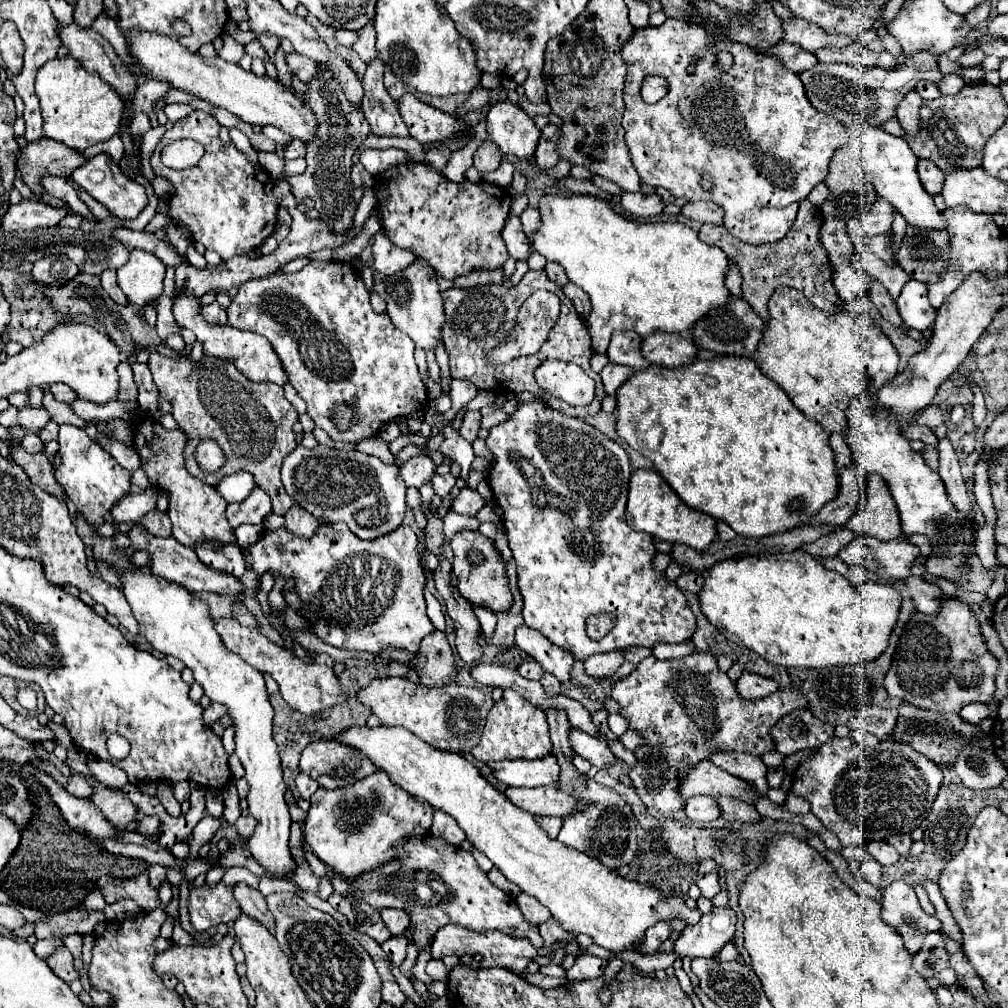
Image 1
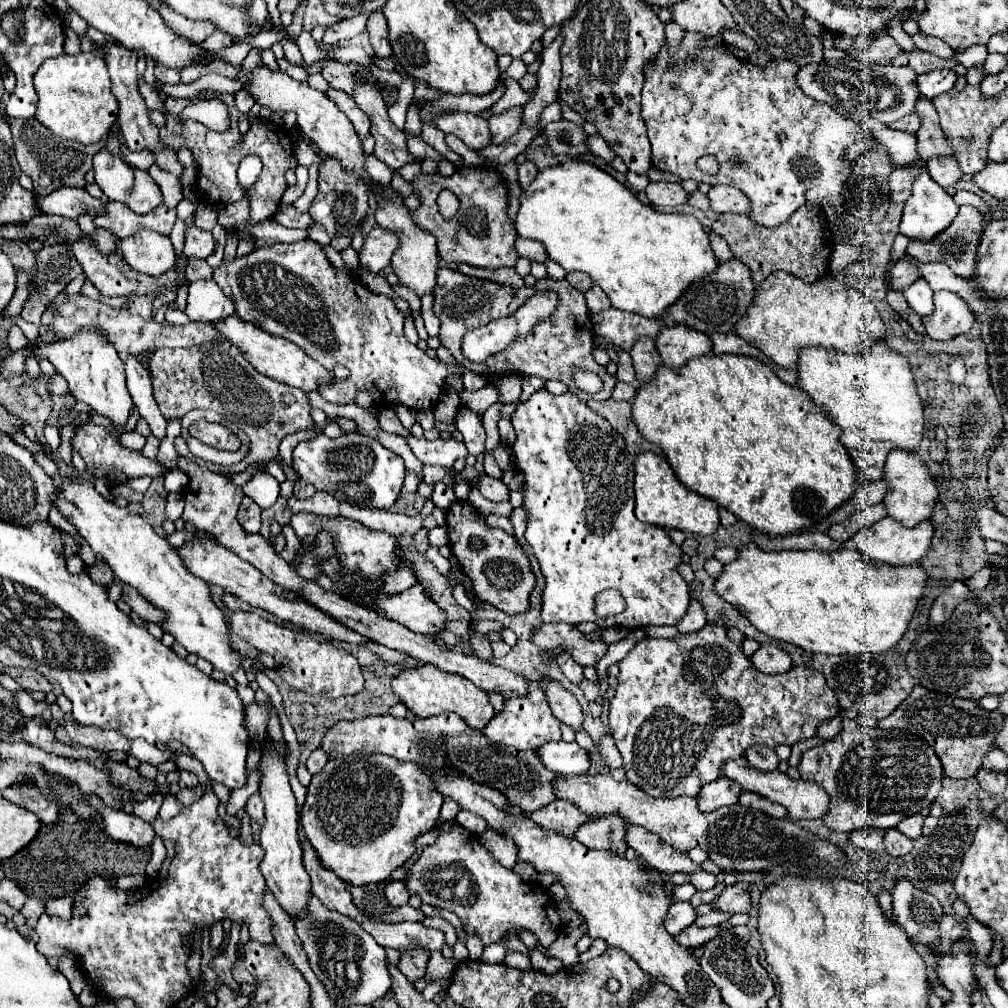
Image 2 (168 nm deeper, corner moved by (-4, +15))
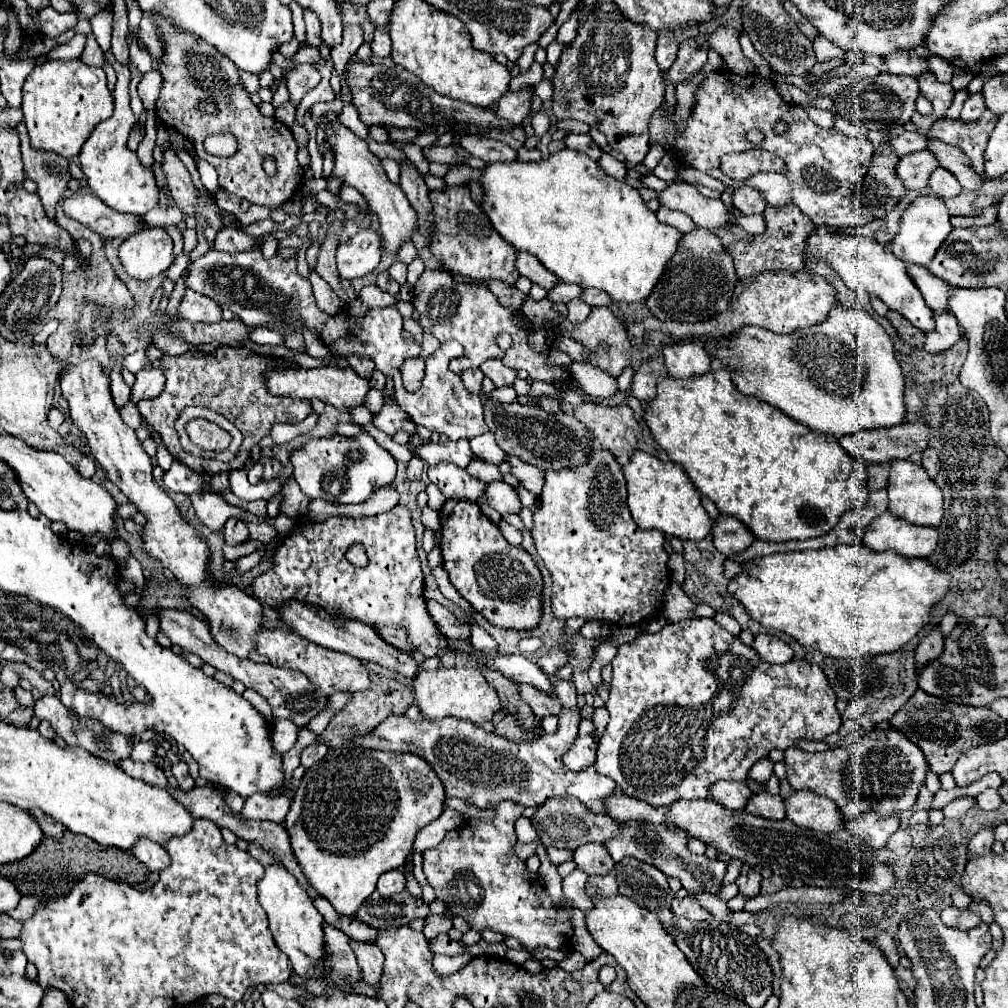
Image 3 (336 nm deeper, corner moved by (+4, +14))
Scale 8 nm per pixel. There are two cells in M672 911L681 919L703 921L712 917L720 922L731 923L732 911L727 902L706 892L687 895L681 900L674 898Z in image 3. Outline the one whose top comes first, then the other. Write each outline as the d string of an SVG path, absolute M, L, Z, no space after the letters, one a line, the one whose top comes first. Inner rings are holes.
M697 893L694 894L697 903L709 911L709 915L715 918L717 921L731 923L731 913L727 902L720 900L717 896L709 893Z
M687 895L683 899L674 898L672 901L673 915L681 919L692 919L695 921L708 920L709 911L704 906L697 903L694 895Z

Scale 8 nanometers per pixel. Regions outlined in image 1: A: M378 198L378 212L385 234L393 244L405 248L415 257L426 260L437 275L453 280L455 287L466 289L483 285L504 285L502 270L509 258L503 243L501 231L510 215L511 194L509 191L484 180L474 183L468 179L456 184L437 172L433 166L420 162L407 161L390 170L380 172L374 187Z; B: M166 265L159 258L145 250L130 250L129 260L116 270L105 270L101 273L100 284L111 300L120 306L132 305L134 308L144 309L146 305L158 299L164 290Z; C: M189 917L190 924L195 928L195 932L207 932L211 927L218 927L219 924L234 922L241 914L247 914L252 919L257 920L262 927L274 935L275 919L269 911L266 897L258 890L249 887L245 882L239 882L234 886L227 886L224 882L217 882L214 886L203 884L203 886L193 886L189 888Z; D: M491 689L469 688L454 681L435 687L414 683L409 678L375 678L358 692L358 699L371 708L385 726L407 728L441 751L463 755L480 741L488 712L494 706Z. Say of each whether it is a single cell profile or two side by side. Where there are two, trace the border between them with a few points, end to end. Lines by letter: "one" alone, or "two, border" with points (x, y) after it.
A: two, border (501, 269), (474, 269), (457, 276), (454, 280)
B: two, border (116, 271), (115, 278), (117, 284), (130, 304)
C: two, border (234, 886), (232, 888), (232, 895), (244, 912)
D: one

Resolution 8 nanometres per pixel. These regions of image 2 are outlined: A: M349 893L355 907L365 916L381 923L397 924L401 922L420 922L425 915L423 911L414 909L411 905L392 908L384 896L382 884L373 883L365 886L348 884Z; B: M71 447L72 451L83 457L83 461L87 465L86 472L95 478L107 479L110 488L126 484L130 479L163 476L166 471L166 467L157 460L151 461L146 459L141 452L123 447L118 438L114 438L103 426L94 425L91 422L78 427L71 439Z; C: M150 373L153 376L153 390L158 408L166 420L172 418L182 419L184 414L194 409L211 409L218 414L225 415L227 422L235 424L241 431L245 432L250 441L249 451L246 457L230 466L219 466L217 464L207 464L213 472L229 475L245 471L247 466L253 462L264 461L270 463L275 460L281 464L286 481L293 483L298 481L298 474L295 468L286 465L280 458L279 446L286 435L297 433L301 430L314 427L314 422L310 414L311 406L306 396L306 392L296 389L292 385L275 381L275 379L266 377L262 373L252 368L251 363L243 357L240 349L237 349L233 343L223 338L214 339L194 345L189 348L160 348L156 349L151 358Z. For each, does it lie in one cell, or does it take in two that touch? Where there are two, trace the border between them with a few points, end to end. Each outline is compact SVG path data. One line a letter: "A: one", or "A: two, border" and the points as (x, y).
A: one
B: one
C: one

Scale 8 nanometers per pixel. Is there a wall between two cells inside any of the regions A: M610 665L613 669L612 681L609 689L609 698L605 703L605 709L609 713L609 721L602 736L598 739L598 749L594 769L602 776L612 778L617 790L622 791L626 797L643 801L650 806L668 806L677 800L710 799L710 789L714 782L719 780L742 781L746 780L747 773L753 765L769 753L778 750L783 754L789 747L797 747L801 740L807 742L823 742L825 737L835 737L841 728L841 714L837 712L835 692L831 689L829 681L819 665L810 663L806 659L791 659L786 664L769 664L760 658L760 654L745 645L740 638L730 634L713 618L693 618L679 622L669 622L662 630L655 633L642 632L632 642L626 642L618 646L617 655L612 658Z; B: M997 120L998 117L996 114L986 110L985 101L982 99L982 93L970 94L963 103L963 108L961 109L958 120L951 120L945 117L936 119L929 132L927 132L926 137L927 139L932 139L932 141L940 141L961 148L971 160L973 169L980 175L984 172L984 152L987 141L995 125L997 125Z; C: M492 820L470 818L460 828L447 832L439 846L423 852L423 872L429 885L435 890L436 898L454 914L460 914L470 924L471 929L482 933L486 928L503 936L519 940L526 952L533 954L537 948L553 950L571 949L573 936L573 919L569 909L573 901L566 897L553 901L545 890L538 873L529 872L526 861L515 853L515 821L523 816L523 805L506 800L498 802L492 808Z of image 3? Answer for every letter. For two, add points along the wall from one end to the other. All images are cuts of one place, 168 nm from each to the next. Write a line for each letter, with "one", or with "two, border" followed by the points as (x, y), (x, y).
A: one
B: two, border (985, 108), (974, 121), (964, 122), (960, 119), (958, 120)
C: one

